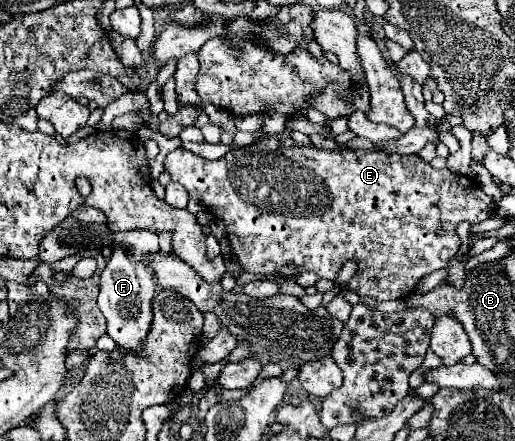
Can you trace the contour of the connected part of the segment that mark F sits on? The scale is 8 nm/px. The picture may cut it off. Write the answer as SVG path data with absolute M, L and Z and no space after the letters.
M128 230L114 234L114 252L108 260L98 292L98 308L106 318L106 334L116 342L116 346L124 348L130 354L140 354L144 348L144 340L150 332L152 324L152 296L154 296L154 276L140 262L144 252L158 250L158 234L150 230Z

